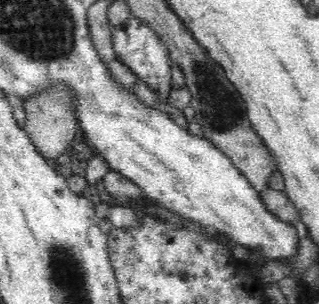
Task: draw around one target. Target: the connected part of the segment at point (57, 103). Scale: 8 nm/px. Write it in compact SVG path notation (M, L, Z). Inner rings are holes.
M51 86L47 91L37 94L37 97L24 102L26 132L38 152L46 160L62 156L74 140L78 123L76 122L76 107L72 105L72 96L74 93L66 87Z

